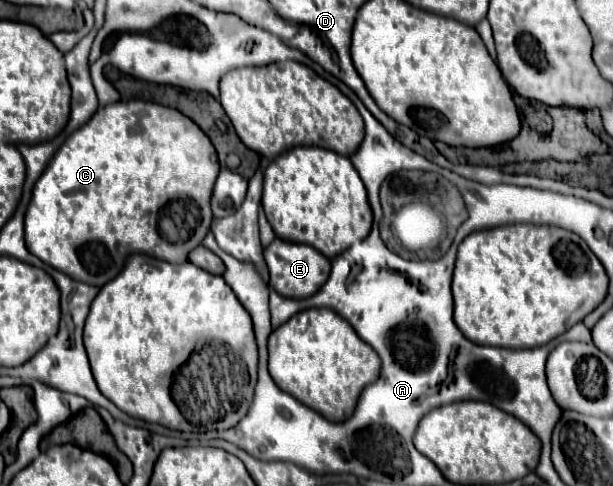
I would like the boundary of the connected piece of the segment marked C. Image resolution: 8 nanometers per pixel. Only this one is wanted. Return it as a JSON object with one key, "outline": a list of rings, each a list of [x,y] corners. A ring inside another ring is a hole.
{"outline":[[[143,100],[107,104],[107,106],[99,108],[87,124],[83,124],[73,134],[69,134],[69,138],[61,144],[61,148],[49,160],[49,166],[45,168],[41,178],[35,182],[31,202],[29,202],[29,208],[25,212],[25,236],[27,236],[25,244],[27,244],[27,250],[31,254],[35,254],[39,260],[43,260],[45,264],[69,274],[73,280],[93,284],[93,286],[103,286],[105,282],[113,280],[121,272],[125,260],[137,252],[149,254],[153,258],[167,260],[173,264],[187,262],[189,250],[197,248],[209,230],[209,224],[211,224],[209,198],[211,198],[213,182],[215,182],[217,174],[219,174],[219,162],[217,162],[217,154],[215,154],[211,140],[199,130],[199,126],[195,122],[191,122],[179,110],[173,110],[173,108],[155,104],[155,102],[143,102]]]}

